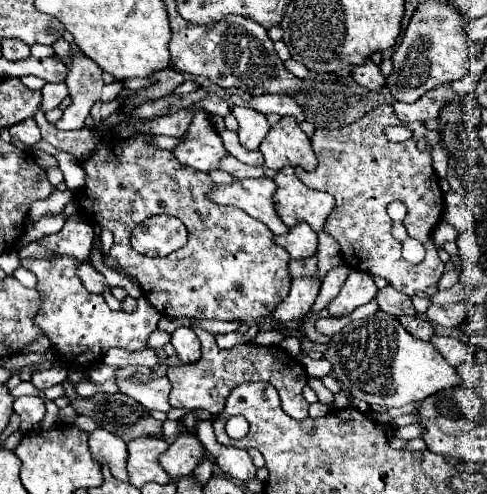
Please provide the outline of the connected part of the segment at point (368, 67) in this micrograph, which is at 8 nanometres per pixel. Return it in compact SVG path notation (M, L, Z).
M368 57L368 61L364 61L362 65L356 65L352 67L352 75L356 77L356 81L362 85L362 87L370 87L374 91L378 91L384 83L384 75L380 71L380 67Z

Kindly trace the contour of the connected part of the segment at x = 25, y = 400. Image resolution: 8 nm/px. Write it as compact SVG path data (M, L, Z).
M18 397L14 401L14 411L20 415L20 431L26 433L44 419L44 415L46 415L44 399L40 399L40 397Z

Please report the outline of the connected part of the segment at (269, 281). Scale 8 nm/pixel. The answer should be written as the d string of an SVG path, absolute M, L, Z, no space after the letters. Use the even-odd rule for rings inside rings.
M146 135L116 143L110 143L114 139L102 141L98 151L82 163L88 179L76 201L84 217L88 213L92 221L114 233L114 245L106 265L112 269L120 265L134 275L144 297L160 315L242 323L270 317L290 291L290 255L286 249L274 245L270 229L242 209L210 203L206 191L210 191L214 183L208 175L178 163L170 151L148 145ZM162 213L174 215L186 223L190 237L186 247L168 257L154 259L136 253L130 245L130 236L138 225L138 217Z

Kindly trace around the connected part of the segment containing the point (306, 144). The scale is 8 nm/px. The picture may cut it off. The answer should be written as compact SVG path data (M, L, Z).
M282 117L260 143L260 153L266 159L266 167L278 171L284 165L302 167L312 171L318 165L308 135L300 129L294 117Z

